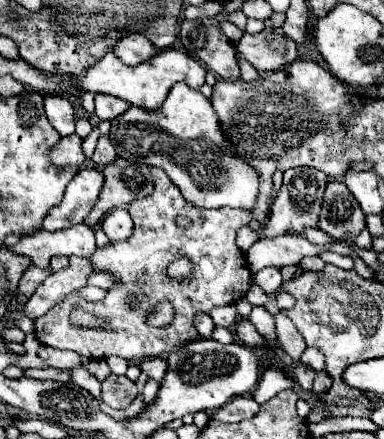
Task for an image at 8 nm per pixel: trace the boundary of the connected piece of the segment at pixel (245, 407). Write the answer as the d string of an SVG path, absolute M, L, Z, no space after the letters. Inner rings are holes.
M238 397L238 399L232 399L226 407L220 407L216 411L216 419L224 423L238 423L238 421L252 419L258 413L258 409L260 405L252 397Z

